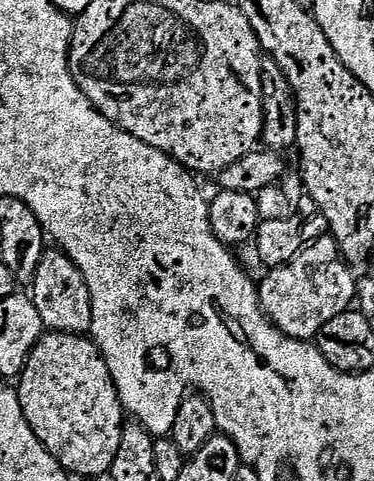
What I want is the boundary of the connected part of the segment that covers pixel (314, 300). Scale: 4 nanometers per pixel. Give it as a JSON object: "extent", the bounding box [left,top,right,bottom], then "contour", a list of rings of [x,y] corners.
{"extent":[257,233,358,340],"contour":[[[323,233],[318,239],[314,239],[301,247],[299,251],[284,263],[267,270],[262,283],[257,284],[258,303],[274,326],[279,327],[285,335],[293,339],[313,340],[324,321],[332,321],[340,313],[351,310],[352,304],[358,297],[358,279],[353,275],[351,264],[342,257],[342,250],[338,248],[338,242],[328,233]]]}

